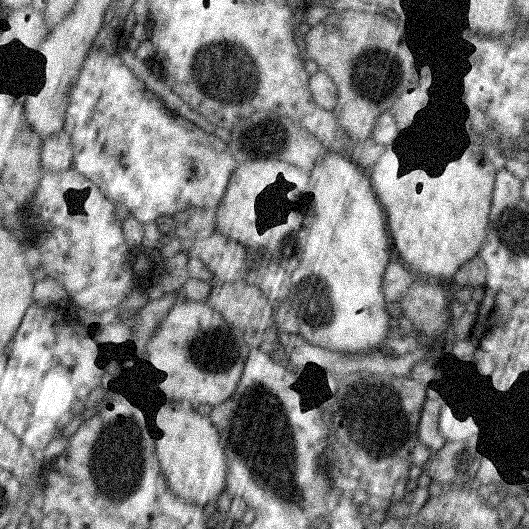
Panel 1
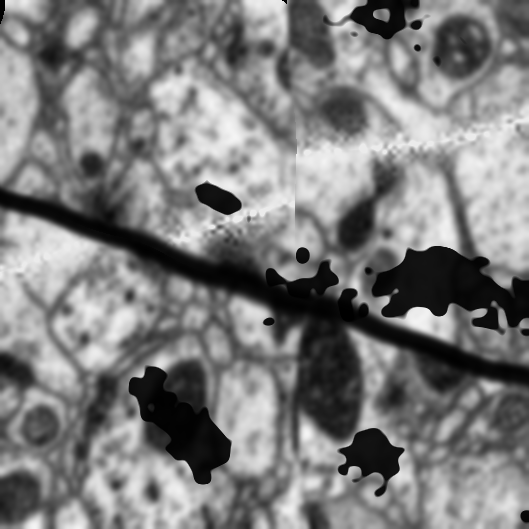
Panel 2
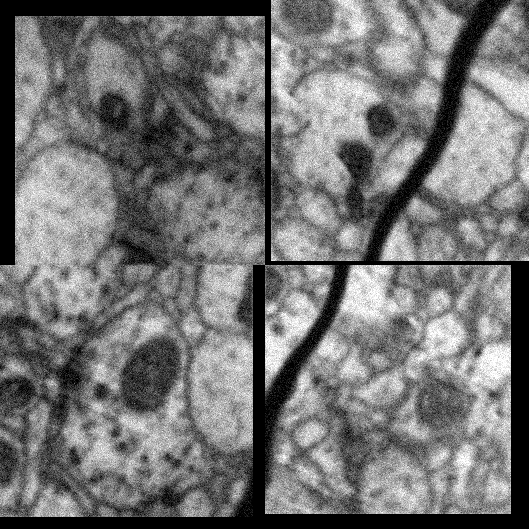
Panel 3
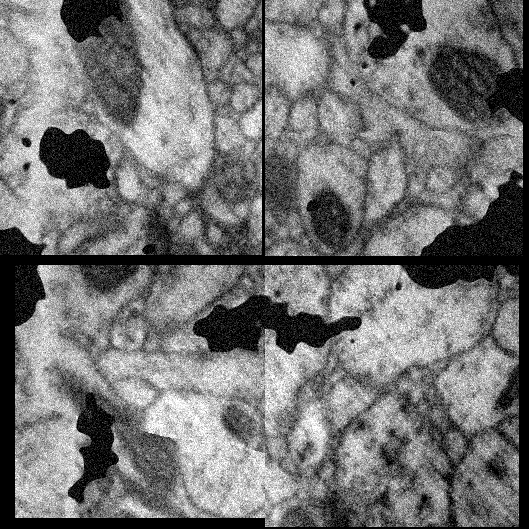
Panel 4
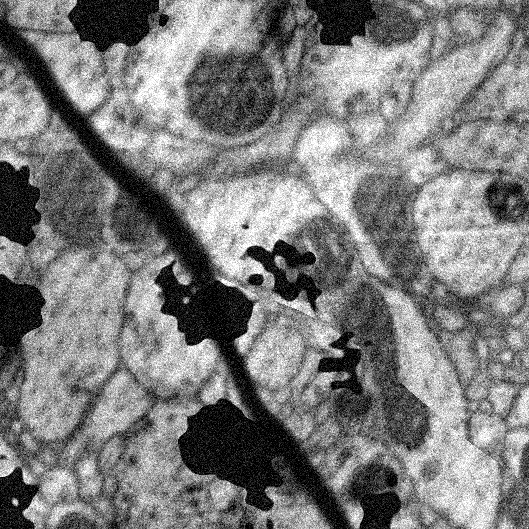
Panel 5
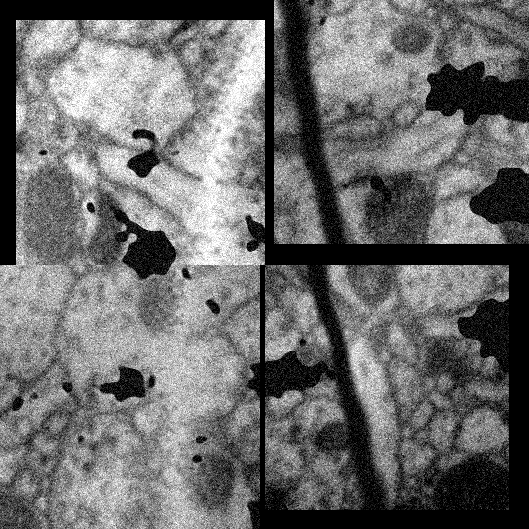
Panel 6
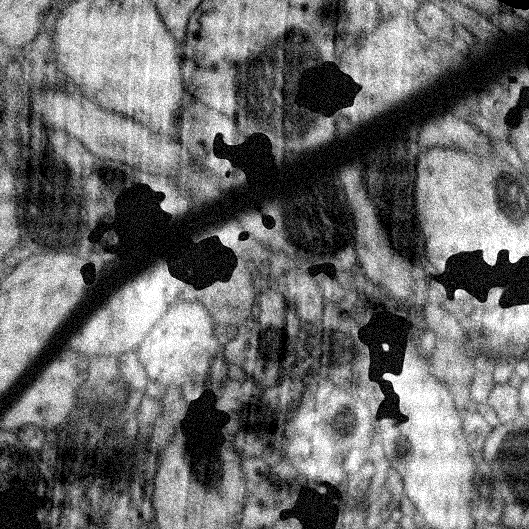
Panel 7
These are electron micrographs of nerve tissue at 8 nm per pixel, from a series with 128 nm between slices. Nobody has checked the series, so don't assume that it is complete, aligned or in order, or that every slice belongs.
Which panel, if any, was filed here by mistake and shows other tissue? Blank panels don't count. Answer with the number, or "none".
none

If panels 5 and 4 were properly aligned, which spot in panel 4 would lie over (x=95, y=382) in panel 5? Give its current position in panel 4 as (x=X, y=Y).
(x=306, y=387)

